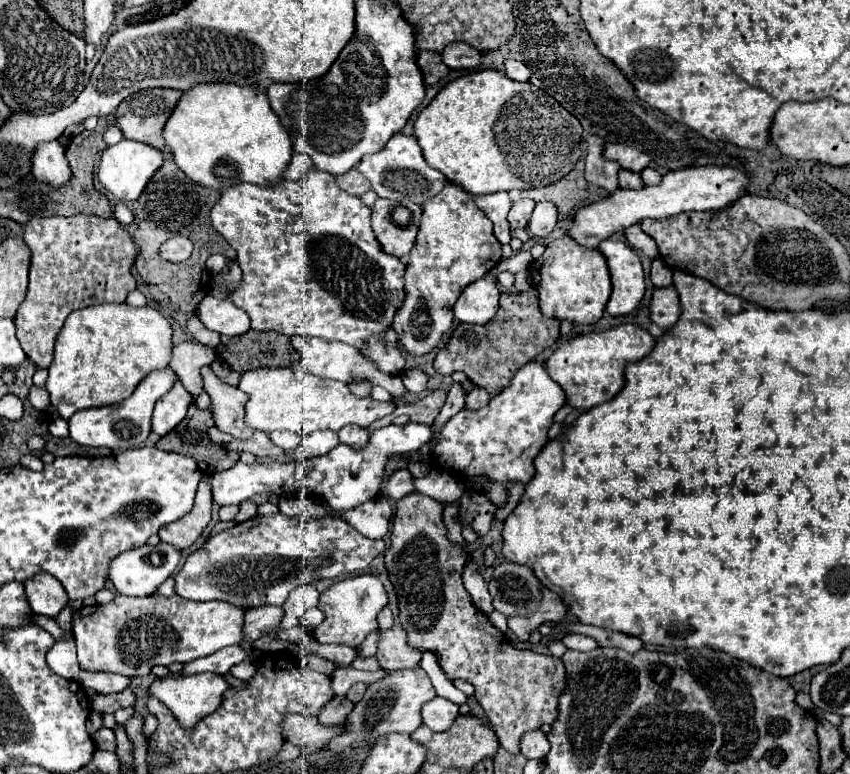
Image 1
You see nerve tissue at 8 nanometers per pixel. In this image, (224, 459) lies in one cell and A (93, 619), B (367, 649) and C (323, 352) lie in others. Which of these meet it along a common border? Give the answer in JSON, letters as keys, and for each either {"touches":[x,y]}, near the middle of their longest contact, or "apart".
{"A":"apart","B":"apart","C":"apart"}

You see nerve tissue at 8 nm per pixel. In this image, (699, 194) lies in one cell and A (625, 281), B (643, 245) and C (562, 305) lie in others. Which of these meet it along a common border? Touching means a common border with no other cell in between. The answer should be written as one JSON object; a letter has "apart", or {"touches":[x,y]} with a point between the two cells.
{"A":{"touches":[601,241]},"B":{"touches":[629,226]},"C":{"touches":[579,243]}}

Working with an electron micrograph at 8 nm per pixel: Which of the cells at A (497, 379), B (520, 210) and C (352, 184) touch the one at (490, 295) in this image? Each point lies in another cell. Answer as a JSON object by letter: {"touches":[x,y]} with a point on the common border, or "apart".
{"A":{"touches":[477,324]},"B":"apart","C":"apart"}

